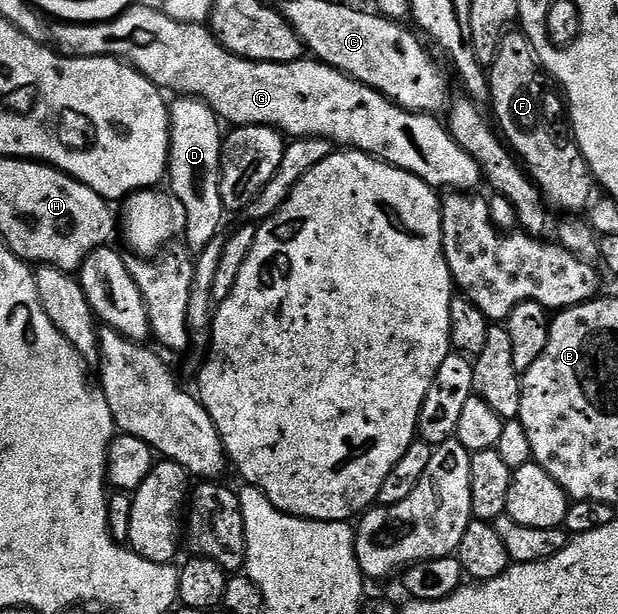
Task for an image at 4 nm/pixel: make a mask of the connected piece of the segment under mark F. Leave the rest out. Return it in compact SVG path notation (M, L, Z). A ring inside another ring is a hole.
M506 32L487 75L489 100L497 115L496 127L506 145L523 165L529 179L537 185L546 205L553 210L558 208L562 214L584 213L595 200L593 172L583 158L576 140L567 134L566 121L549 117L549 112L557 112L560 108L562 111L563 100L556 91L548 92L544 88L546 73L524 32Z

